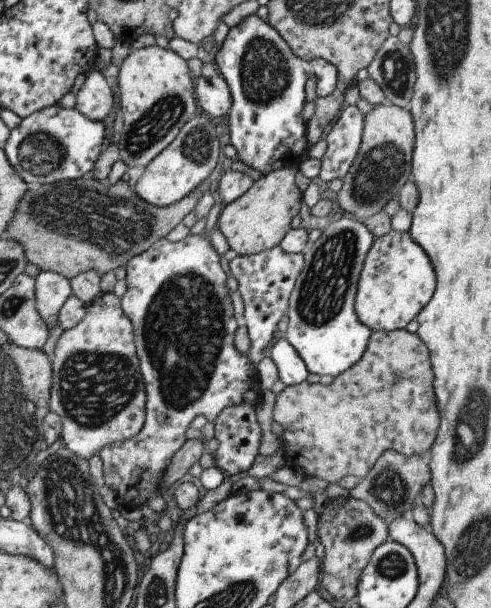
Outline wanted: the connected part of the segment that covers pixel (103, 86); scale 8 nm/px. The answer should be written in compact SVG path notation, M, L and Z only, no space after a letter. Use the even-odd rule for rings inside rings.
M99 71L85 74L85 80L75 95L74 109L92 121L104 121L113 105L110 81Z

